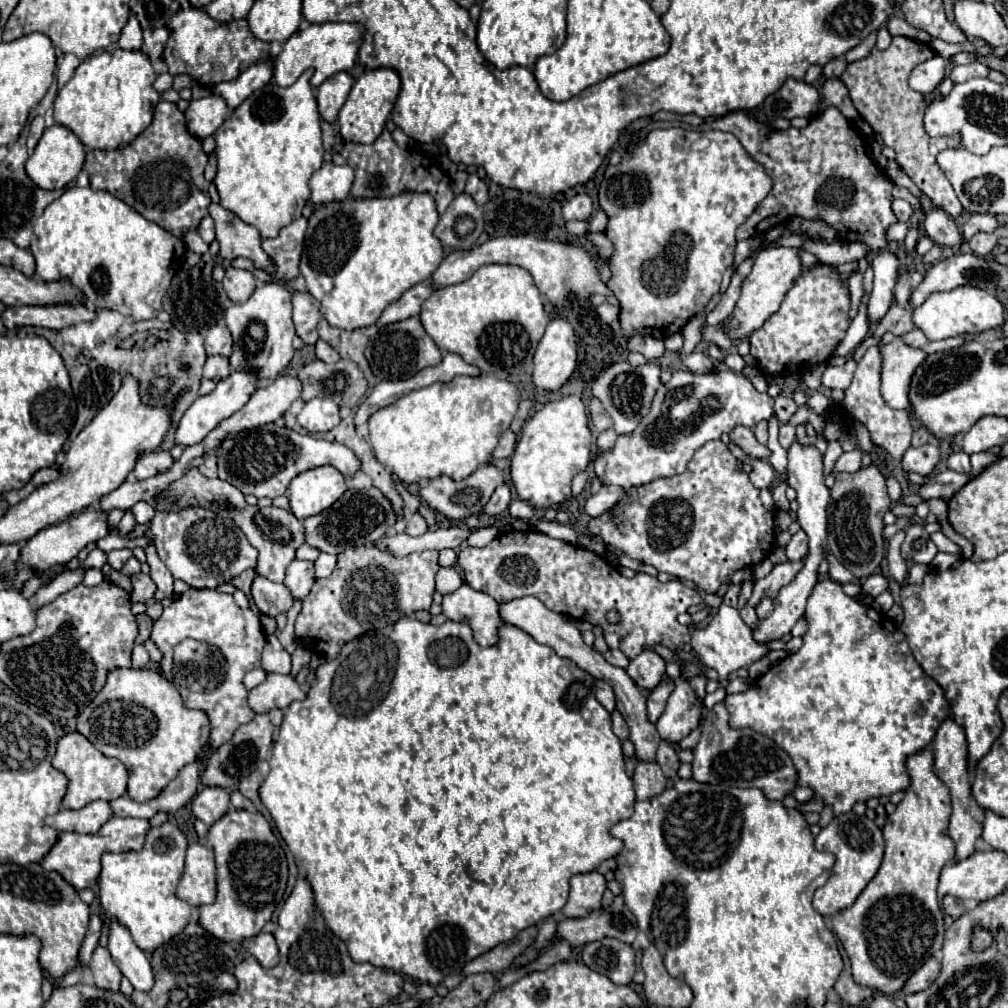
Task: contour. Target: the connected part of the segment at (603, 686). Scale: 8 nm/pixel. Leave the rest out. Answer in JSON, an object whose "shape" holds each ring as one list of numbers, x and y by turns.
{"shape":[[595,681,595,697,597,697,597,701,599,701,607,711,613,711,613,709,615,709,613,689,611,689,611,685,607,685,605,681]]}

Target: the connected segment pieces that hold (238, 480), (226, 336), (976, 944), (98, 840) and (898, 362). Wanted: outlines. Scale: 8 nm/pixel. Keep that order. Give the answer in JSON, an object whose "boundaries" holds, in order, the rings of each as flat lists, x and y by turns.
{"boundaries":[[[275,423,243,431,237,437,223,441,223,445,217,449,217,463,219,463,219,479,239,487,245,495,253,493,255,497,269,497,269,499,283,495,293,477,315,467,331,465,339,469,345,479,353,477,361,469,361,461,349,447,341,443,315,439,313,435,301,435,293,429,279,427]],[[215,325,205,335,205,349,207,355,225,355,233,353,233,337,225,325]],[[975,925,973,933,971,933,971,949,985,951,991,943,993,943,993,933,981,925]],[[111,817,99,833,95,835,79,835,79,833,61,833,57,845,49,851,49,855,43,859,43,869,51,869,61,873,75,889,93,887,101,869,101,855,107,851,141,851,145,845,145,837,149,833,151,825,147,819,133,819,133,817]],[[895,337,887,345,881,347,883,369,881,369,881,395,893,409,909,409,909,385,915,369,925,361,925,353,921,349,913,349]]]}

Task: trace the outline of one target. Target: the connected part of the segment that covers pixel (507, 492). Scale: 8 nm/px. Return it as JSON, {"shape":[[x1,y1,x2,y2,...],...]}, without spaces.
{"shape":[[501,485,501,487,495,489,495,493,493,493,491,501,485,505,483,513,499,515,501,511,505,511,509,507,509,503,511,503,511,487,509,485]]}

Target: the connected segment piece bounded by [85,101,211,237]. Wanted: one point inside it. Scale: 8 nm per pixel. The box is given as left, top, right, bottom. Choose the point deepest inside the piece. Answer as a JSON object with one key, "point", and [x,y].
{"point":[160,174]}

